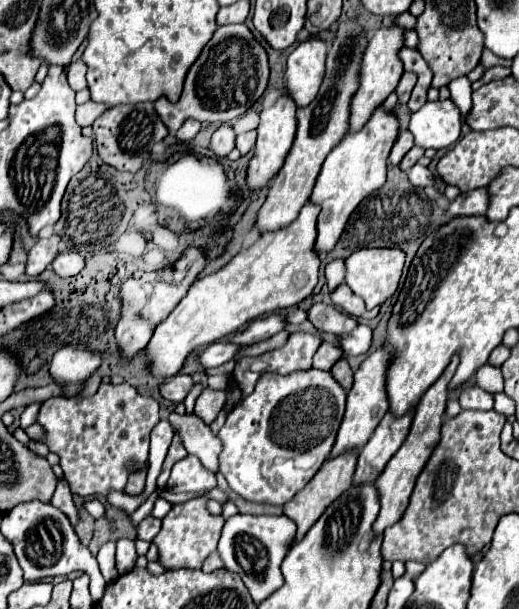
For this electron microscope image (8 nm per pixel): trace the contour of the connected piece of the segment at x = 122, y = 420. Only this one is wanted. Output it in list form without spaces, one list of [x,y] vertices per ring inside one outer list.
[[[100,383],[98,391],[80,401],[76,397],[52,397],[42,403],[38,423],[46,429],[46,445],[58,453],[64,477],[72,493],[80,497],[108,497],[110,491],[124,491],[128,465],[142,465],[148,459],[150,431],[160,421],[158,401],[140,395],[130,383]]]

